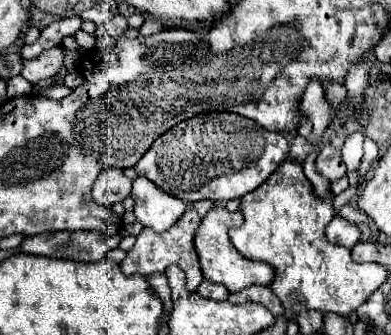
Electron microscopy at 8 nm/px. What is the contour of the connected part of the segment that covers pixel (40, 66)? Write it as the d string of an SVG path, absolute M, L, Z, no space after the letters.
M55 46L51 50L45 50L35 60L23 60L21 76L31 84L35 84L37 80L53 78L61 66L63 66L63 48Z

